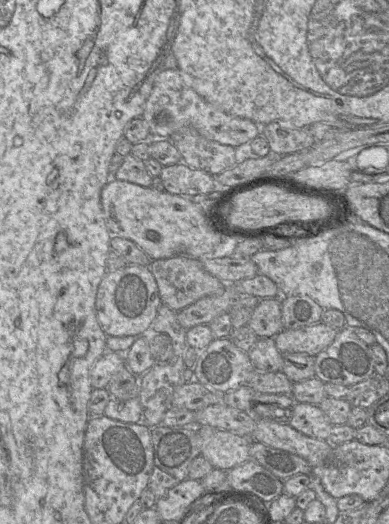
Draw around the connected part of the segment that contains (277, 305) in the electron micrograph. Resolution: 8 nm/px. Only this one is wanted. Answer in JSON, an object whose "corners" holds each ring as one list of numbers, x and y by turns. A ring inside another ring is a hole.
{"corners":[[281,297,261,299,247,325,259,338,274,338,283,329]]}

